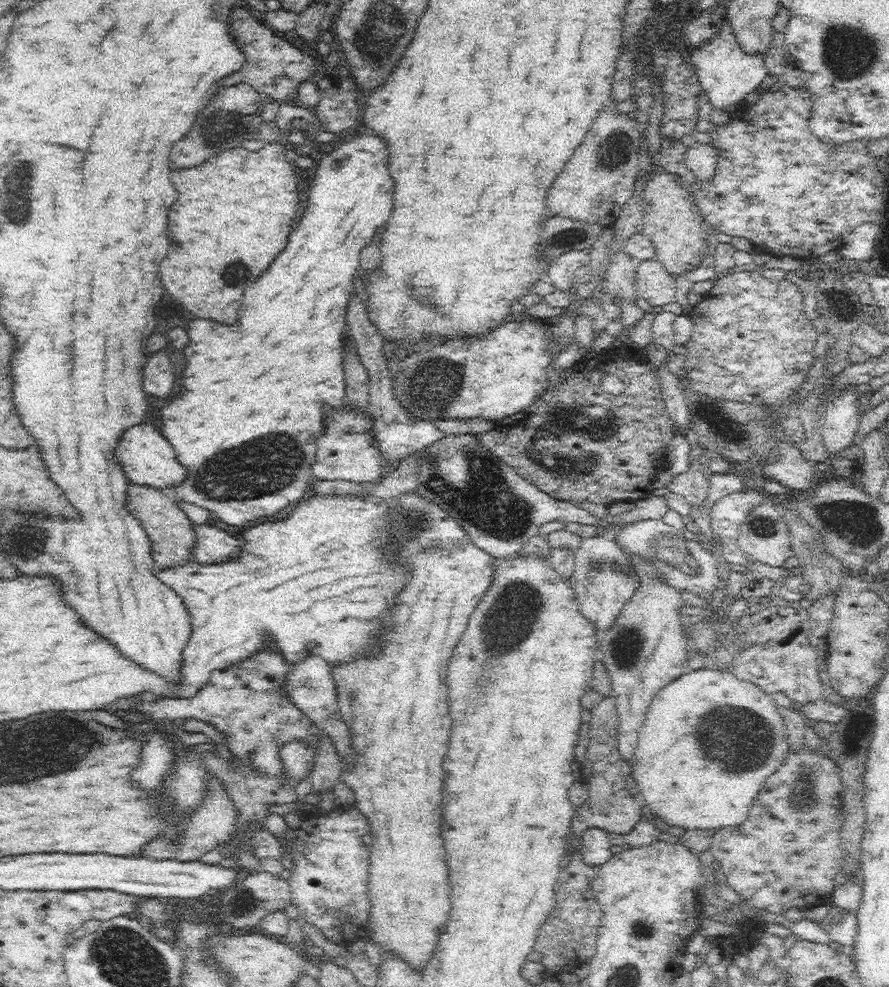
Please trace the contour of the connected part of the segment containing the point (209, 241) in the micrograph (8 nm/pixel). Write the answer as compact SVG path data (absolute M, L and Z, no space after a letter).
M269 145L261 152L228 150L198 168L172 172L172 184L180 192L180 198L170 210L170 250L160 266L162 284L186 312L230 326L238 320L238 306L244 290L268 270L288 244L300 202L294 166L288 162L286 150L278 145Z

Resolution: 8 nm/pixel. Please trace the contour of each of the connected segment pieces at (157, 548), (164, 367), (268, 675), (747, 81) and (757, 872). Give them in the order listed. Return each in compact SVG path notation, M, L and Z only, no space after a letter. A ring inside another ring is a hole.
M126 480L126 490L124 490L124 500L122 505L126 513L134 517L148 537L148 542L152 544L152 560L158 566L170 566L170 564L180 564L188 560L190 546L194 544L194 533L192 533L192 522L184 511L176 505L176 500L165 492L163 488L150 484L136 484L131 480Z
M164 350L154 352L142 368L142 388L144 388L144 392L164 398L164 396L170 394L172 382L174 382L174 372L172 372L168 354Z
M260 654L260 656L254 656L252 660L246 660L238 668L213 672L206 686L203 686L198 694L191 698L140 700L138 706L132 710L132 714L154 720L154 723L162 722L162 720L180 722L184 718L197 718L210 723L216 730L217 738L226 740L228 748L232 748L234 754L246 756L254 752L254 764L260 770L278 774L280 760L276 758L274 740L286 742L286 740L304 738L304 736L312 740L320 738L320 734L316 734L318 732L316 726L312 726L312 722L304 718L304 713L298 710L298 707L294 707L273 692L276 686L282 684L288 672L290 672L290 666L286 666L284 660L280 660L280 656ZM252 748L260 748L260 750L252 750Z
M725 16L718 20L718 32L702 44L694 48L689 47L688 56L688 64L696 71L707 102L718 108L724 109L723 106L740 103L747 95L754 93L770 73L765 52L746 52Z
M803 748L794 754L786 754L784 758L786 758L784 764L766 780L764 788L760 788L758 794L756 794L756 798L754 798L754 802L752 802L752 806L750 807L746 818L744 818L740 824L719 827L717 833L713 836L713 841L709 848L713 854L715 863L720 867L720 871L726 875L727 883L743 899L743 902L739 904L741 905L741 910L748 911L746 916L733 916L733 914L727 914L728 918L726 918L726 921L735 919L738 923L742 923L743 932L740 935L736 935L734 938L730 938L729 942L731 945L728 945L727 943L721 945L725 950L733 947L743 951L748 949L752 943L755 943L757 933L755 933L754 930L758 928L758 926L761 926L762 923L759 922L759 918L754 912L760 908L765 908L774 913L780 913L792 907L806 910L809 907L817 906L816 904L822 904L822 902L824 902L824 896L828 896L828 894L834 891L832 888L835 884L836 876L838 876L838 872L840 872L840 868L842 868L843 854L840 844L840 826L842 826L842 820L844 820L844 814L840 814L840 810L842 810L842 808L840 808L840 806L842 806L842 800L840 800L840 796L842 796L842 780L840 780L840 775L838 775L834 761L828 759L827 756L822 758L822 756L818 756L818 754L812 754L812 752L806 750L806 748Z

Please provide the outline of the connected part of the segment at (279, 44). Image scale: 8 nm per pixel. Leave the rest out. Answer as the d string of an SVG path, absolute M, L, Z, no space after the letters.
M239 4L233 10L232 22L234 36L247 59L238 72L225 78L222 86L232 87L245 83L254 87L258 93L266 93L274 101L296 105L300 86L315 72L322 70L316 66L318 62L314 56L296 48L272 27L267 28L244 4Z

